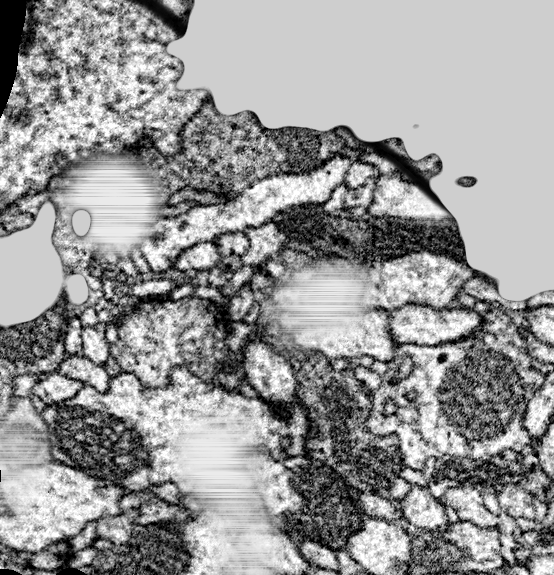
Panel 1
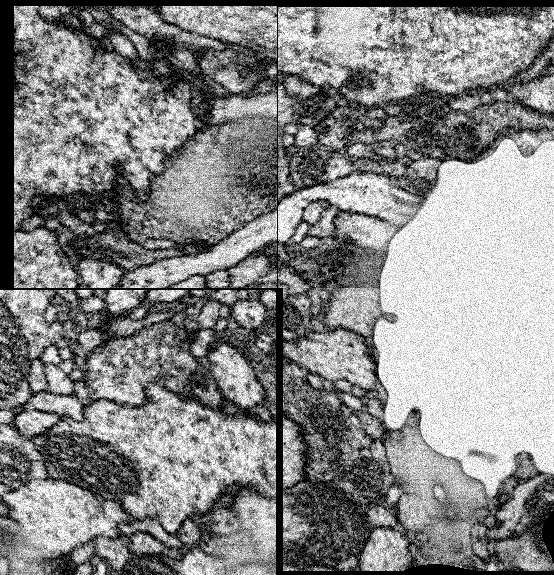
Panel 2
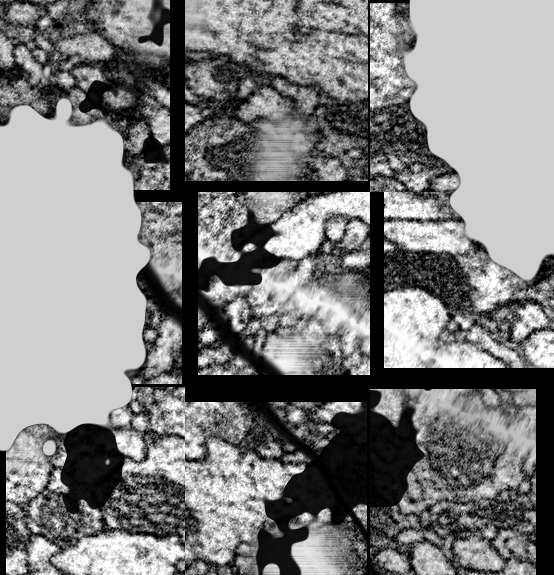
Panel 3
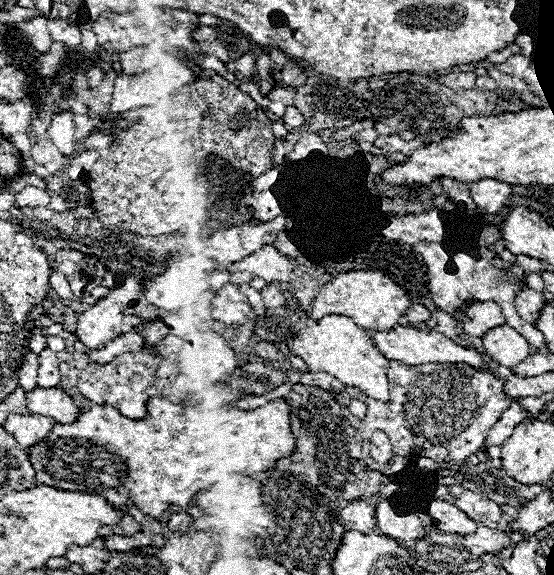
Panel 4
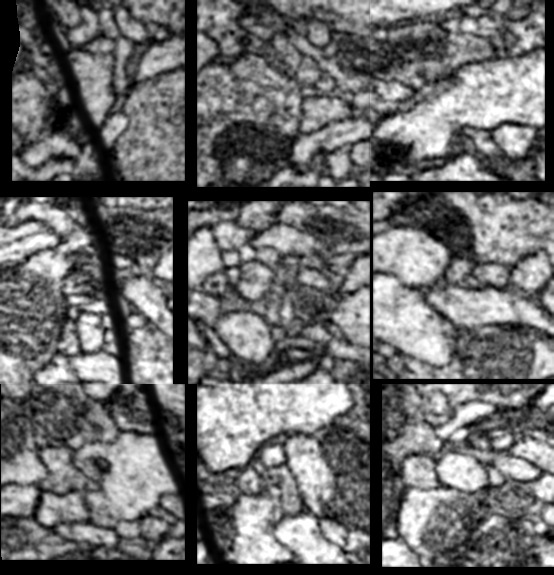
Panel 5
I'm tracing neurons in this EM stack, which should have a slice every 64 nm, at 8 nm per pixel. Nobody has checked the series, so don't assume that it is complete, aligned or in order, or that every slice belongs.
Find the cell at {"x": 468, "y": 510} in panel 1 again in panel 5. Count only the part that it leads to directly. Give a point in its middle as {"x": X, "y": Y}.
{"x": 515, "y": 469}

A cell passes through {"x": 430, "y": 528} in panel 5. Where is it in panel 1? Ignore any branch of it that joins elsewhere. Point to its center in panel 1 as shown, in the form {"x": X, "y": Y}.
{"x": 382, "y": 549}

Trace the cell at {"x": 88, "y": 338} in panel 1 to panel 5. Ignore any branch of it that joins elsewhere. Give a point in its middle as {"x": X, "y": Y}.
{"x": 89, "y": 325}

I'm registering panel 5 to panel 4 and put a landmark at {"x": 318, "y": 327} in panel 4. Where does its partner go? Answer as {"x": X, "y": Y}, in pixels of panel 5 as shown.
{"x": 354, "y": 299}

